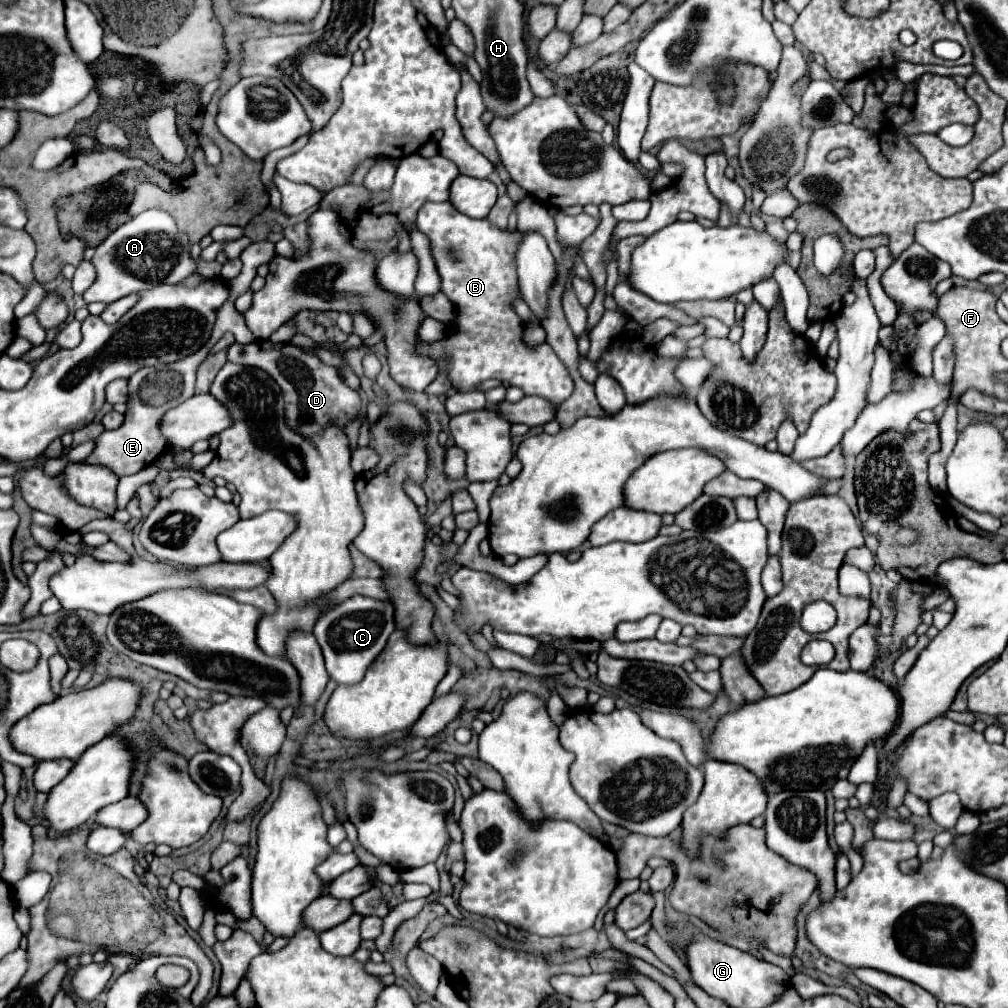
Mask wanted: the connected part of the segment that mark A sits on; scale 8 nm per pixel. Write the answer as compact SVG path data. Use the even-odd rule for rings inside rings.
M145 210L127 220L95 248L91 262L97 270L97 278L83 294L87 304L109 304L127 294L151 290L159 284L175 284L197 268L197 262L189 258L189 238L177 232L175 220L163 210Z

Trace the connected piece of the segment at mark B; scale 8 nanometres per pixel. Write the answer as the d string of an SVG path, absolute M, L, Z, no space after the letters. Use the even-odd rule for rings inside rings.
M449 200L423 204L417 212L417 228L431 238L433 256L441 276L441 292L457 308L457 320L443 340L421 344L419 348L437 358L439 368L447 370L451 384L461 392L475 390L479 382L497 378L523 388L529 396L541 396L553 406L563 404L573 394L573 378L569 376L569 370L549 344L533 350L523 344L523 322L511 310L511 300L519 292L513 262L519 232L507 234L487 220L463 216ZM445 352L451 354L449 366L443 364Z

